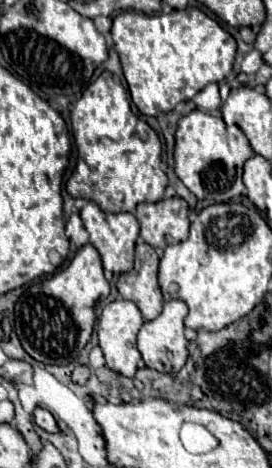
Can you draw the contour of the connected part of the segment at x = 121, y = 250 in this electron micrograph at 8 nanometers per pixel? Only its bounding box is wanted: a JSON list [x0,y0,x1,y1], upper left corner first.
[81,202,139,274]

